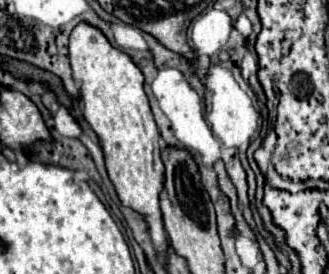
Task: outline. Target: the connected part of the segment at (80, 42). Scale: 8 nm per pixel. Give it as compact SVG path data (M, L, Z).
M80 22L70 34L70 64L74 80L80 84L84 118L100 138L108 176L122 204L146 216L152 242L164 254L168 238L158 200L164 164L160 160L160 132L144 92L144 74L126 52L114 48L102 30L88 22Z

